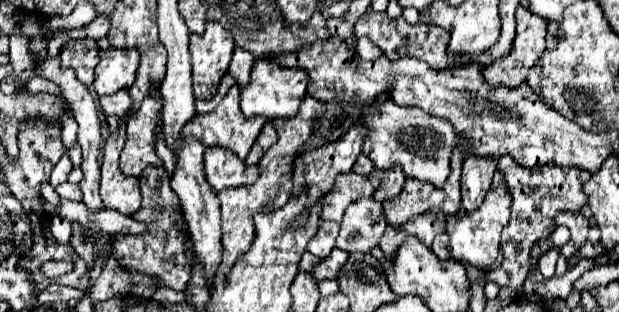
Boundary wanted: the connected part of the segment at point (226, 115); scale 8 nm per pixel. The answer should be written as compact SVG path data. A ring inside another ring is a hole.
M232 86L226 94L226 98L216 106L216 110L208 112L208 114L196 114L180 132L180 138L196 138L200 140L204 146L212 148L212 146L220 146L220 148L228 148L232 152L236 152L242 160L248 156L254 140L258 138L262 126L266 124L266 118L260 116L252 116L246 118L240 110L240 88Z

